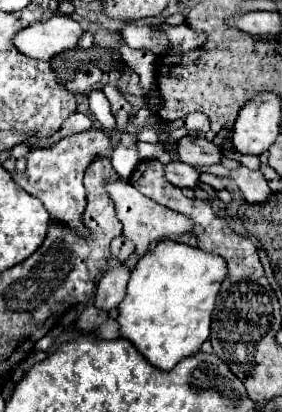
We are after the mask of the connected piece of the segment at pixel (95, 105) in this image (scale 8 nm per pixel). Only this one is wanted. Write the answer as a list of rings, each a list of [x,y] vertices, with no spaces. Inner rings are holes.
[[[92,91],[88,95],[88,101],[90,101],[90,111],[98,119],[100,127],[104,131],[116,131],[116,121],[114,121],[114,115],[110,111],[110,103],[108,103],[106,95],[102,91]]]

